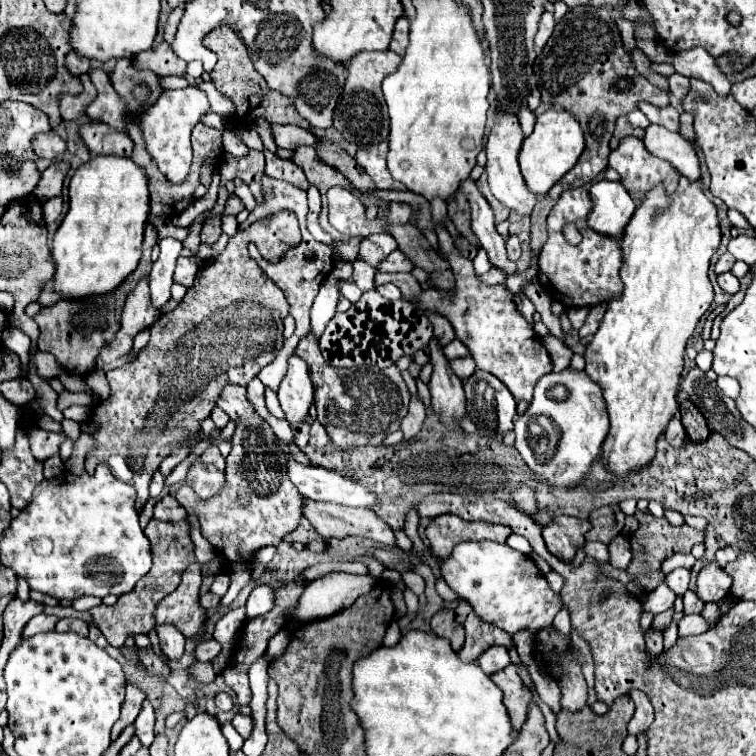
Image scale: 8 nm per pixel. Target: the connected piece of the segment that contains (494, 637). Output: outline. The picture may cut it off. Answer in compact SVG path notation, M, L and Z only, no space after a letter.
M463 599L457 601L455 619L457 619L457 623L461 623L465 627L465 645L459 651L459 659L465 663L477 661L479 653L483 653L485 649L489 649L493 645L503 645L507 649L511 649L515 645L513 637L507 631L483 621L473 611L473 607Z

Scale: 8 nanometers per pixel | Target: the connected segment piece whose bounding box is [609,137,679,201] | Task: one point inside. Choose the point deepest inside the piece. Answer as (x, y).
(640, 170)

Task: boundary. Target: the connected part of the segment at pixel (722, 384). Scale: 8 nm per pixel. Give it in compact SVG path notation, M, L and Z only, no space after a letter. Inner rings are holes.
M719 377L719 379L717 379L717 385L719 385L719 389L723 391L723 395L727 395L727 397L731 397L731 399L735 399L735 397L739 395L739 385L737 385L737 381L731 379L731 377Z

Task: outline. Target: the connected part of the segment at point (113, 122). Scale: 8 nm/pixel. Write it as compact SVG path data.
M91 69L89 77L99 91L97 99L89 105L89 117L99 117L103 123L123 131L125 129L123 127L123 117L121 117L123 101L117 97L115 89L111 87L107 73L103 69Z

